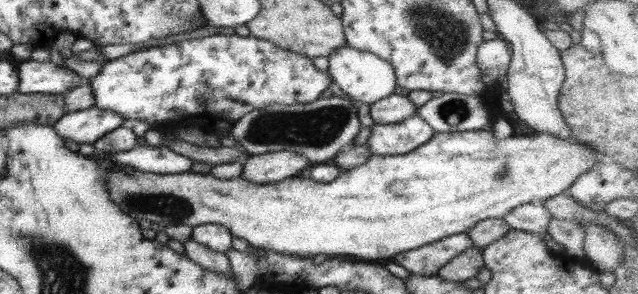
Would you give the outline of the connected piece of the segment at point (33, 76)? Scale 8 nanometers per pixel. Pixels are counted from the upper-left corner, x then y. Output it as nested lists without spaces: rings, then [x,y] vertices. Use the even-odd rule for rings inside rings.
[[[23,60],[16,66],[18,72],[17,93],[65,93],[81,84],[82,80],[72,70],[61,69],[51,61]]]

